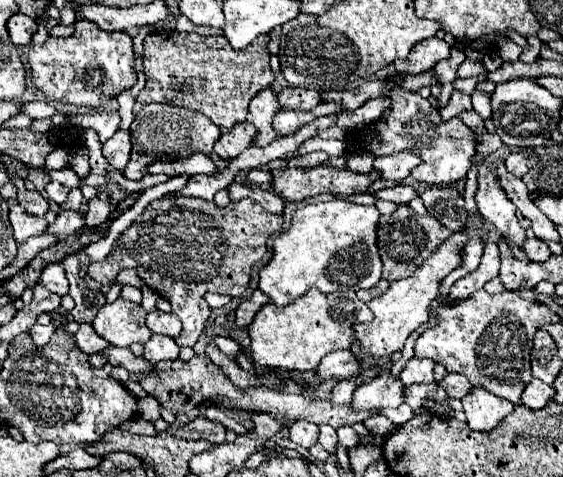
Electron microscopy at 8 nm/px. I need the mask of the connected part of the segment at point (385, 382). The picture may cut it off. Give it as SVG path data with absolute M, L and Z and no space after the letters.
M384 371L370 383L354 391L354 407L400 407L404 403L404 383L392 371Z

